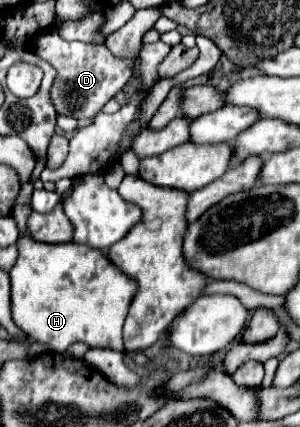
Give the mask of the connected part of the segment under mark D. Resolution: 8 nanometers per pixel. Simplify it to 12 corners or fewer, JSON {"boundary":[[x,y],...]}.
{"boundary":[[42,32],[56,110],[92,120],[132,76],[104,44]]}

